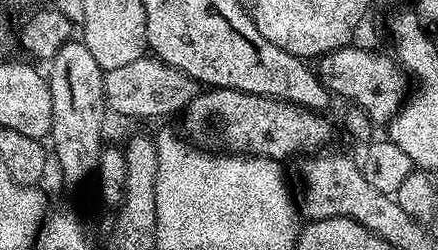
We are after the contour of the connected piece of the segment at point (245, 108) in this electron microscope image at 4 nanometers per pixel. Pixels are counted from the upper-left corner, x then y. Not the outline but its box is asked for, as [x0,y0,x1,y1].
[183,87,333,161]

